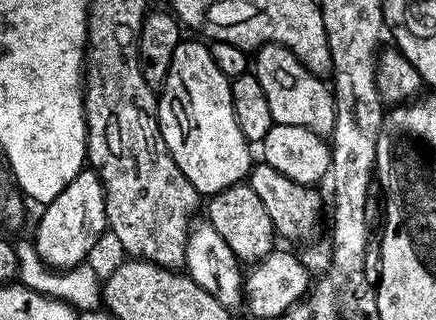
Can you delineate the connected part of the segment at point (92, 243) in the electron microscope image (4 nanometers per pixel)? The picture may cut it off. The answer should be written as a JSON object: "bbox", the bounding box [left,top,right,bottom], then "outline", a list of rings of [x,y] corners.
{"bbox":[32,170,107,270],"outline":[[[83,170],[52,198],[42,209],[38,229],[32,233],[38,258],[46,267],[55,270],[74,268],[87,259],[86,255],[98,244],[102,235],[107,235],[106,195],[97,171]]]}

